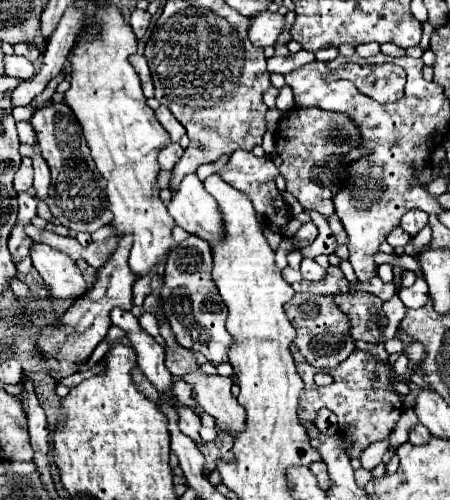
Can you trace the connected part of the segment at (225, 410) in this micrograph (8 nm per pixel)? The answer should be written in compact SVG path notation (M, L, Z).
M190 371L182 377L188 385L192 385L194 401L216 419L216 429L230 431L232 435L242 429L246 421L246 411L232 397L230 387L232 379L222 375L206 375L200 371Z

